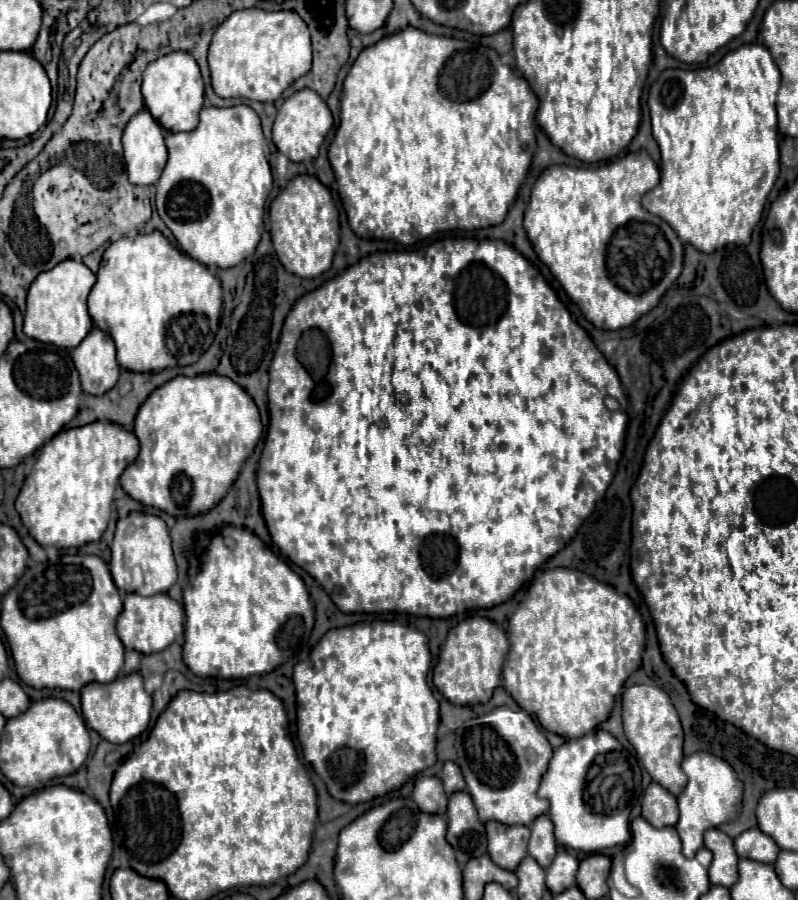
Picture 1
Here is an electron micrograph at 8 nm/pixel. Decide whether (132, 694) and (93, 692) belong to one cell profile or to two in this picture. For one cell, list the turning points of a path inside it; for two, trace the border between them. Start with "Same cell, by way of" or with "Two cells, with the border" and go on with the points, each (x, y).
Same cell, by way of (120, 691)

